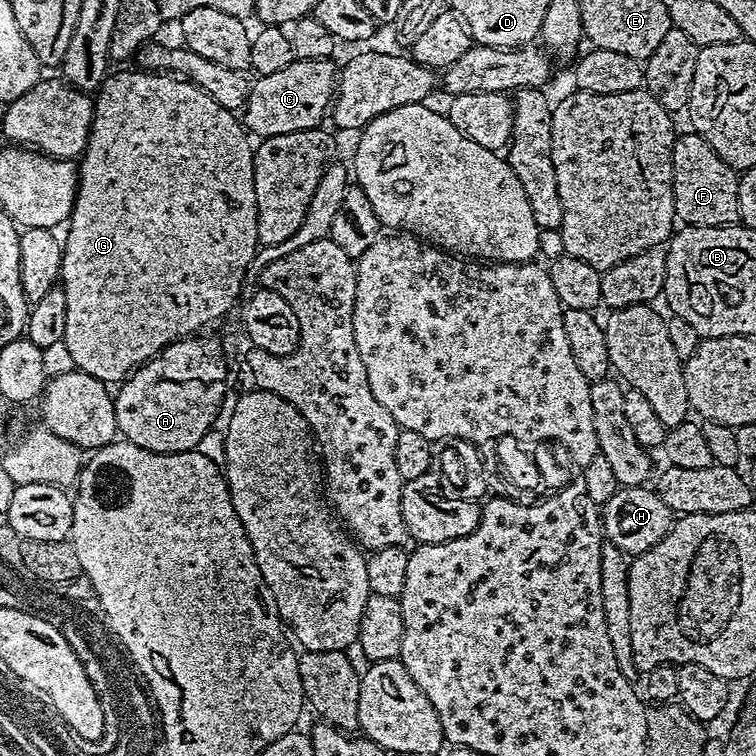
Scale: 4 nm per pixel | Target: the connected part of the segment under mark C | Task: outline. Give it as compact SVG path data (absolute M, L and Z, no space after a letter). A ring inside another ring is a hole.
M331 59L327 60L293 60L290 66L276 71L269 76L256 76L251 81L248 90L248 101L244 104L242 123L249 133L256 138L267 138L278 134L294 134L307 128L317 127L320 119L327 117L330 105L334 99L336 82L338 79L337 65L332 65Z

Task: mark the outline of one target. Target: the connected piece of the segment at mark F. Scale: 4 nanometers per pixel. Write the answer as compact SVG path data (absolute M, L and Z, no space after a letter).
M680 134L672 143L672 189L676 219L681 225L722 228L741 223L737 169L731 168L701 136Z

